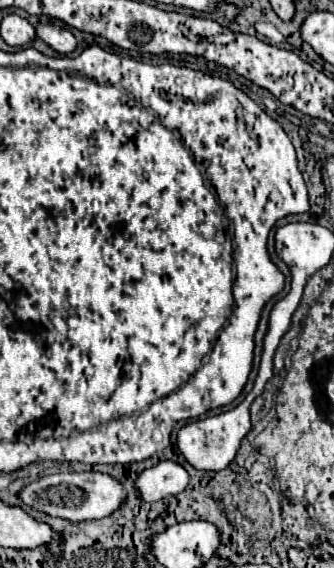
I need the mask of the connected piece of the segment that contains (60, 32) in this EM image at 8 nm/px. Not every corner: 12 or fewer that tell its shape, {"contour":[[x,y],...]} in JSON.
{"contour":[[57,23],[37,25],[37,37],[59,53],[73,53],[77,39]]}

